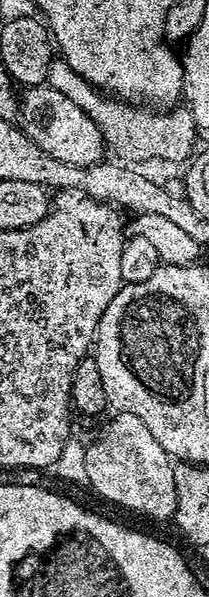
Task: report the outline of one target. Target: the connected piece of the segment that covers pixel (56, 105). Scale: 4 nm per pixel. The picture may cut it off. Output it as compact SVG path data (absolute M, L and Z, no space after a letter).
M48 84L43 86L27 86L19 94L19 129L47 156L59 160L63 164L71 164L75 168L95 166L106 157L107 147L101 129L79 108L79 104L67 100L63 92L55 92Z

